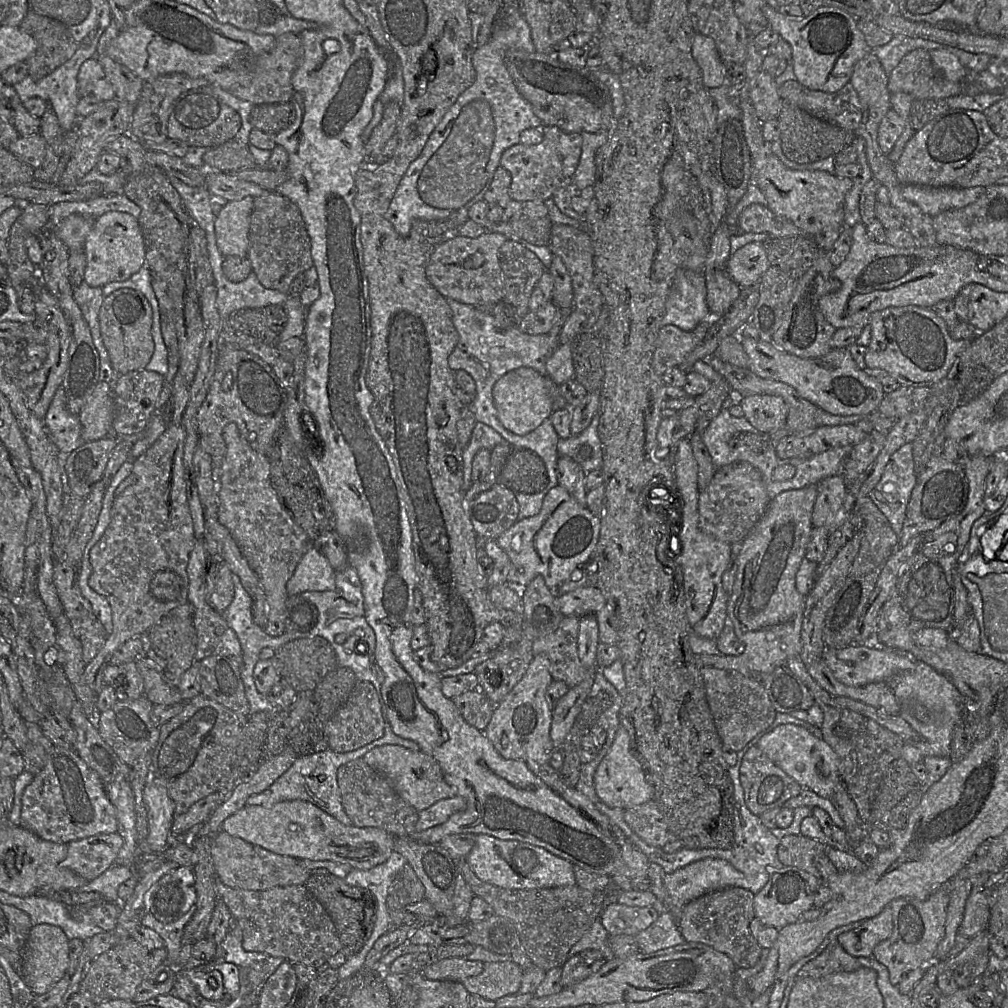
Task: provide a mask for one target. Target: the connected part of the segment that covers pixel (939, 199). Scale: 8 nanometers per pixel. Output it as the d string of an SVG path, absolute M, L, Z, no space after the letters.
M902 185L903 197L918 205L920 209L932 218L939 213L965 207L977 200L977 198L984 193L986 187L977 186L972 188L957 188L957 187L931 187L921 185Z

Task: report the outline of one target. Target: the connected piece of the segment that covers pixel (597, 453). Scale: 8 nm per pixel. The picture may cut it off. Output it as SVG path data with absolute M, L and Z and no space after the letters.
M598 413L592 418L588 427L577 436L558 440L559 457L569 457L576 461L585 473L602 468L602 451L598 437Z

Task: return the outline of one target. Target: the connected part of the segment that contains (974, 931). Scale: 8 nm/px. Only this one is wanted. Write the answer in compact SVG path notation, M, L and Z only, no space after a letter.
M983 891L970 893L966 900L964 916L958 928L958 934L972 939L981 931L987 929L990 918L990 907Z

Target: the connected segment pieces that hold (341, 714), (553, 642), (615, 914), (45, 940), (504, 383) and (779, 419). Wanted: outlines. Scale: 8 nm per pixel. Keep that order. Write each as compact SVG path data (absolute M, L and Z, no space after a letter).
M357 681L345 704L324 727L329 749L345 753L361 748L384 735L385 721L375 687L369 681Z
M564 616L558 628L543 637L533 640L534 655L545 654L550 661L553 680L565 682L569 688L581 683L585 669L578 655L578 616Z
M613 902L605 906L599 919L610 935L633 935L654 923L659 913L654 907L634 907Z
M51 924L32 926L24 948L19 973L34 995L46 993L66 975L69 964L68 943L69 939L58 926Z
M528 367L507 372L493 386L493 402L497 418L505 429L517 435L526 435L536 429L553 412L550 398L550 378L545 378Z
M751 395L740 399L744 417L760 433L770 434L785 426L788 406L780 396Z

